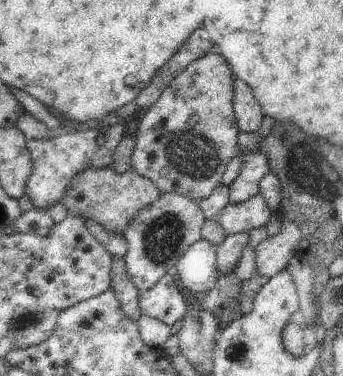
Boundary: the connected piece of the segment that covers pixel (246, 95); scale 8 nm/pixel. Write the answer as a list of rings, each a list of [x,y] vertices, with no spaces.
[[[234,79],[234,106],[236,122],[241,134],[256,134],[264,118],[262,107],[251,88],[239,79]]]

